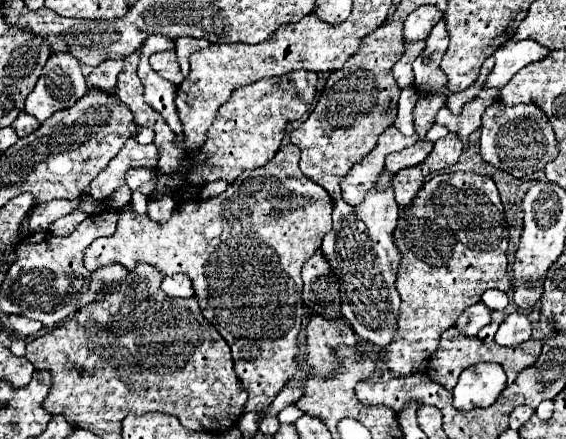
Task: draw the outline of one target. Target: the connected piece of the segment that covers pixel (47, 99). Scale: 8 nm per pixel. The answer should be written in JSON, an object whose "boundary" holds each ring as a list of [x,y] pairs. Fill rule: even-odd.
{"boundary":[[[70,53],[52,55],[44,69],[52,71],[40,75],[34,91],[26,97],[26,113],[38,121],[46,121],[54,111],[66,109],[88,91],[80,63]]]}

